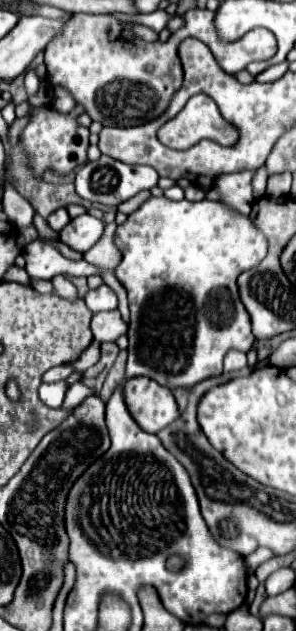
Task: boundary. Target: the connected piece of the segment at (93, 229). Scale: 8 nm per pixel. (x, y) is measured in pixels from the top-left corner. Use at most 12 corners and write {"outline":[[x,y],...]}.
{"outline":[[89,213],[69,221],[59,239],[85,253],[105,223]]}

